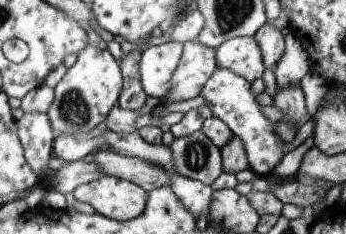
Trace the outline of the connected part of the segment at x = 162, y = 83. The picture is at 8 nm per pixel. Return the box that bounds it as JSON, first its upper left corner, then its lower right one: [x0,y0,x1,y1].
[140,41,183,99]

